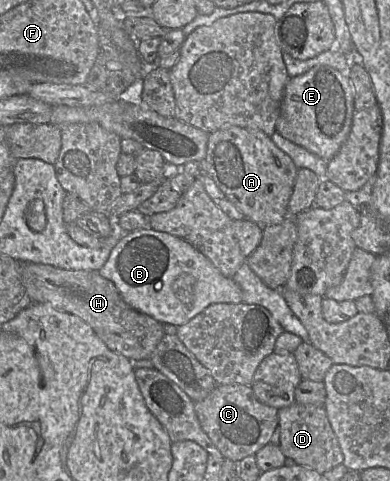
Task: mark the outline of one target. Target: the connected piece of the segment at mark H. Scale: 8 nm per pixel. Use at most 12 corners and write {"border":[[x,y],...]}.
{"border":[[21,262],[32,303],[80,317],[110,350],[149,359],[166,334],[97,270]]}

